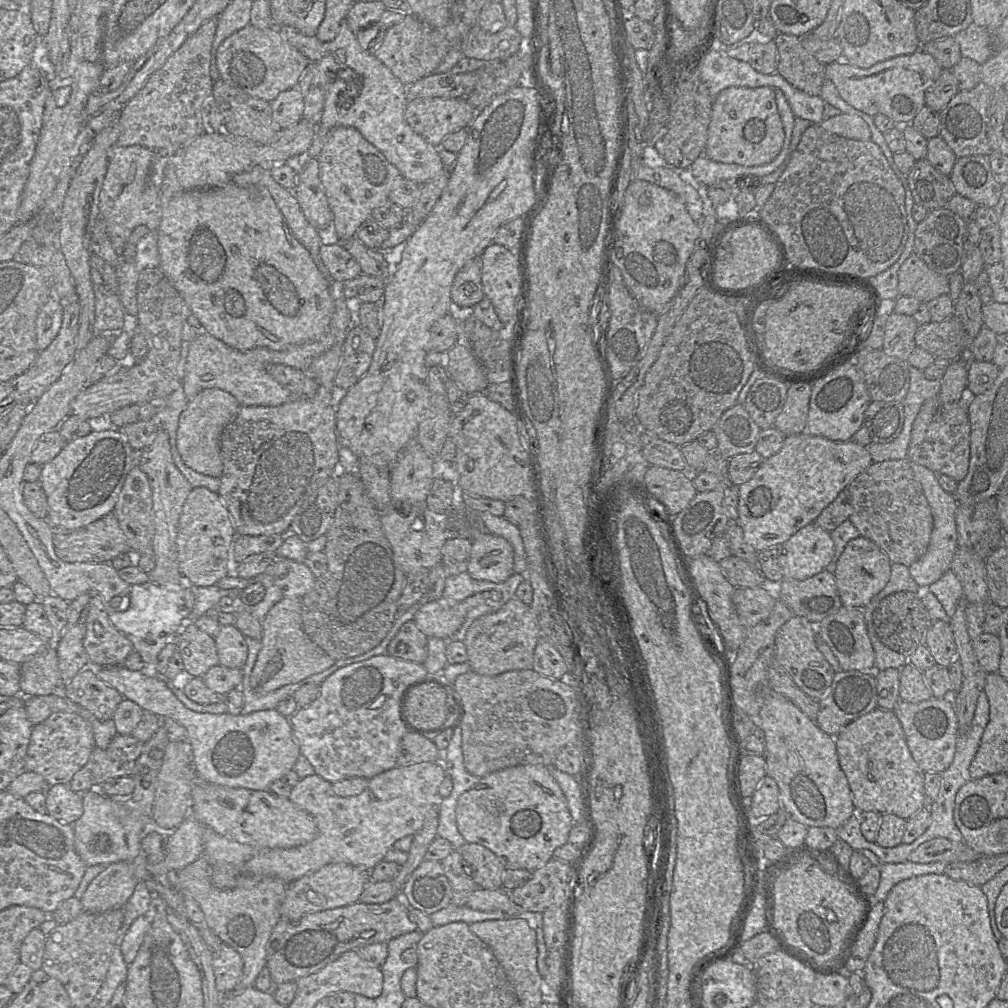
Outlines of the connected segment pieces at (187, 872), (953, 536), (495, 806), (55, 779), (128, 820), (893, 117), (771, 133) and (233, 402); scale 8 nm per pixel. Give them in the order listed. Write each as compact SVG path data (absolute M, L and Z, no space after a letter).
M201 856L177 873L169 874L166 882L179 892L191 895L205 916L204 925L212 930L224 944L234 949L241 956L243 960L243 975L240 982L230 993L239 994L245 989L253 987L257 976L266 967L267 943L273 928L280 920L280 908L285 898L288 884L279 878L256 876L241 878L238 882L238 887L234 889L221 890L213 886L211 879L212 867L206 858Z
M910 462L910 467L913 471L913 477L917 480L928 502L932 515L932 529L926 550L922 556L912 564L903 566L908 567L908 574L920 589L928 589L933 583L938 581L952 569L953 557L955 556L955 550L958 548L958 504L955 497L952 494L946 492L939 485L934 472L916 462Z
M513 767L494 772L479 779L458 802L458 829L466 844L479 845L493 852L503 863L505 870L533 873L554 860L554 855L564 844L569 843L572 829L571 810L565 796L552 777L553 767Z
M52 712L43 722L33 726L25 770L40 774L49 786L69 785L75 773L88 762L95 747L93 731L87 721L74 713Z
M90 789L83 798L83 814L73 824L74 847L86 866L130 862L141 851L141 841L150 832L160 831L154 820L145 815L130 798L110 798Z
M919 48L910 54L882 61L871 67L856 67L845 61L819 62L822 77L828 79L839 98L849 107L870 117L885 117L890 121L911 121L924 104L928 89L940 68Z
M728 87L717 96L712 111L705 155L718 163L737 166L765 165L783 144L783 126L775 92L764 87Z
M207 388L188 402L180 415L177 430L177 448L184 463L194 471L220 478L223 464L220 451L220 436L223 429L236 417L241 405L229 392L219 388Z

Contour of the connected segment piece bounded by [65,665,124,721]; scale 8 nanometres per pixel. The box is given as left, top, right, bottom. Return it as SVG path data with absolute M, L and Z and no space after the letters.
M92 665L79 671L66 683L65 697L100 721L113 719L117 706L124 699L116 689L98 678Z

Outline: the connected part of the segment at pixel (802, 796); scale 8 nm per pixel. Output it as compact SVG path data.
M776 698L767 705L760 716L760 730L765 738L764 764L766 777L771 778L777 785L782 803L782 811L788 814L789 822L799 822L807 827L807 829L827 829L839 831L839 828L849 819L857 817L857 809L854 803L852 788L844 770L842 769L836 747L836 741L833 737L829 737L819 730L809 717L802 714L793 704L783 698Z

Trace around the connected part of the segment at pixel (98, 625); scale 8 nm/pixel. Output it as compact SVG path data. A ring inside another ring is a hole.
M90 596L83 646L93 666L123 665L133 651L132 642L109 619L102 596Z

